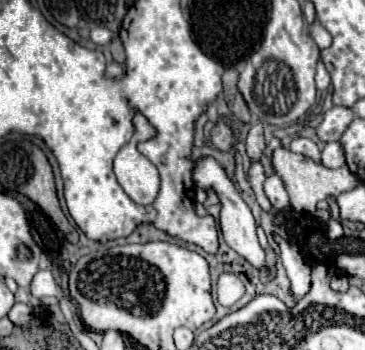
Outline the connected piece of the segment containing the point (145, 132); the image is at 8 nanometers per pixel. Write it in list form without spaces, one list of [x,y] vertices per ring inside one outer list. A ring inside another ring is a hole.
[[[136,116],[134,118],[134,126],[136,126],[136,134],[134,134],[134,142],[140,142],[140,140],[148,140],[150,136],[154,136],[154,130],[152,126],[146,122],[144,116]]]

